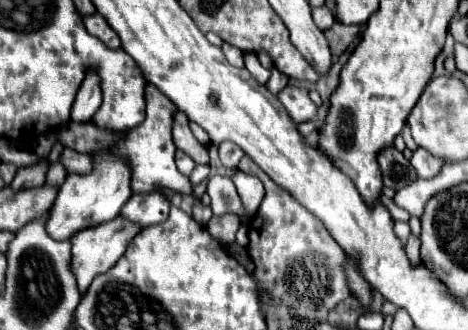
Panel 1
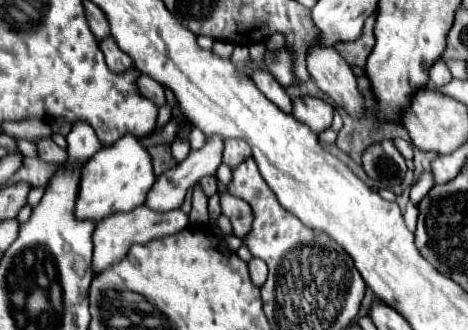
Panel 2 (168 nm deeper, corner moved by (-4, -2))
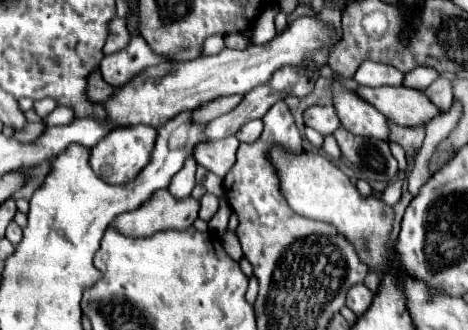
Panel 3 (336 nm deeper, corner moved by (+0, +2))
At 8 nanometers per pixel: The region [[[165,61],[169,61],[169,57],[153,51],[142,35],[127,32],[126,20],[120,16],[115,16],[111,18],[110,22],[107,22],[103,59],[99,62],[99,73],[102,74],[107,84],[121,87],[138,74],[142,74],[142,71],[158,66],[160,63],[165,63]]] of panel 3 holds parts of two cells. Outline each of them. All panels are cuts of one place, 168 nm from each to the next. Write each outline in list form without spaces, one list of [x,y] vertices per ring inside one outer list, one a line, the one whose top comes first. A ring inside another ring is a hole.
[[[120,16],[111,18],[111,21],[107,22],[107,37],[103,46],[103,54],[112,54],[122,49],[130,38],[131,33],[127,32],[127,21]]]
[[[131,34],[129,42],[122,49],[112,54],[103,54],[99,62],[99,73],[107,84],[121,87],[142,74],[142,71],[165,61],[169,61],[169,57],[153,51],[142,35]]]

